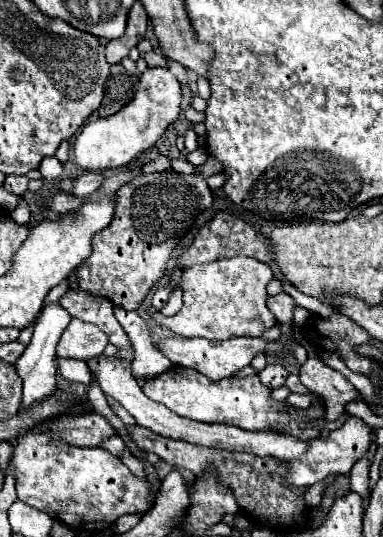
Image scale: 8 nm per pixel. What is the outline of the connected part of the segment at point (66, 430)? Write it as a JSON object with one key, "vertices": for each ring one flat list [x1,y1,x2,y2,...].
{"vertices":[[85,414,85,416,67,416,59,418,51,424,53,432,51,438,63,438,77,446,101,446,103,440,115,436,115,428,109,424,107,418,99,414]]}

